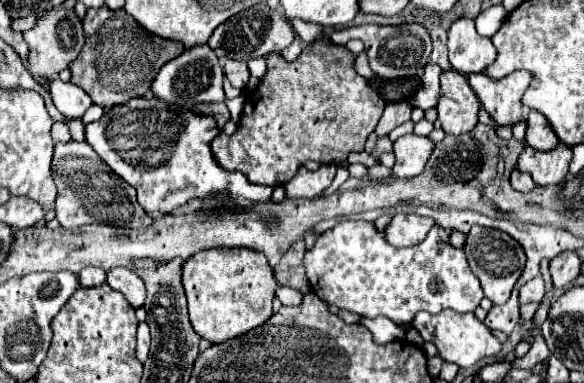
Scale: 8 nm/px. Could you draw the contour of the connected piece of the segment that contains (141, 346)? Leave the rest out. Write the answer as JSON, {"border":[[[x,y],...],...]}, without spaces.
{"border":[[[143,321],[139,323],[137,327],[137,359],[141,363],[145,363],[147,355],[149,355],[149,343],[151,343],[151,337],[149,337],[149,325]]]}

